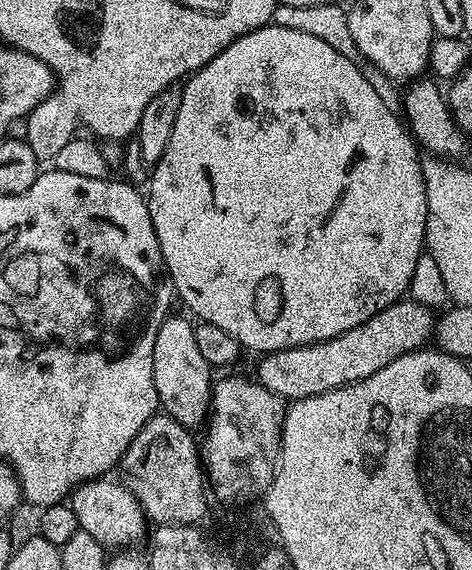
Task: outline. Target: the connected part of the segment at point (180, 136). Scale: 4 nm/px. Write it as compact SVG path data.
M269 25L257 31L240 35L233 43L226 45L226 49L222 49L222 53L218 53L218 57L214 57L202 69L198 69L190 76L182 87L182 106L179 107L178 117L174 120L174 134L170 136L170 145L166 145L166 153L162 153L160 160L151 168L150 178L146 183L147 187L146 198L150 221L154 225L154 233L158 237L158 245L162 249L164 270L174 291L174 286L176 286L181 301L193 311L191 314L199 322L218 325L218 329L226 329L226 333L230 333L230 337L234 337L234 341L238 341L241 348L248 350L249 347L250 350L256 351L255 353L281 351L298 345L326 341L330 337L338 337L338 333L346 333L346 329L354 329L354 325L362 325L362 321L370 321L370 317L374 317L374 313L386 309L391 303L399 303L401 299L405 298L407 291L404 290L408 286L411 288L416 278L414 265L418 265L418 257L425 250L426 185L424 184L422 155L418 150L416 140L412 138L409 128L402 122L401 116L397 112L386 109L386 105L381 102L381 98L377 96L373 87L366 81L366 78L362 77L354 60L342 57L342 53L322 41L321 38L314 37L313 34L302 33L297 29Z

